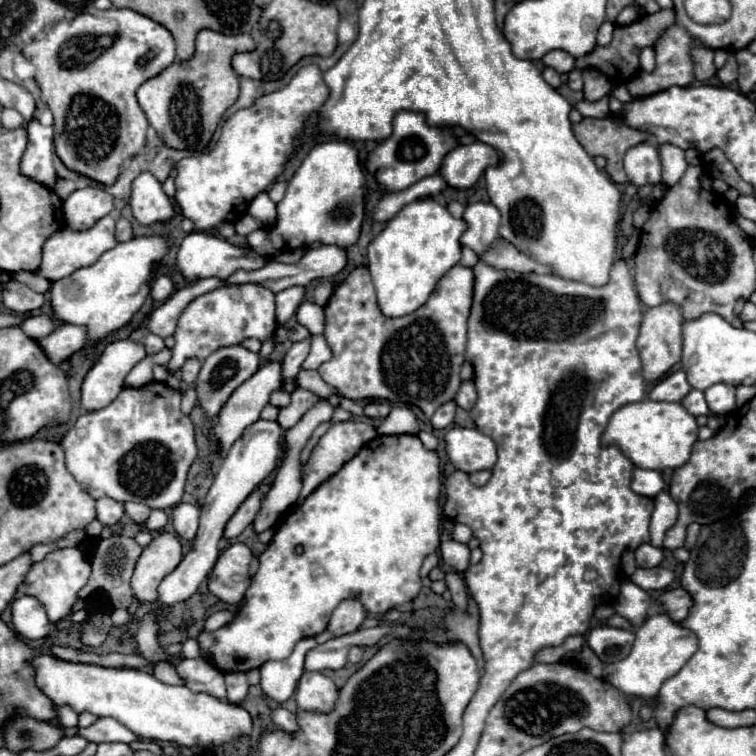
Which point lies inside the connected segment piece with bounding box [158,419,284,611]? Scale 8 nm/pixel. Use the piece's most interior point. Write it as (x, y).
(254, 456)

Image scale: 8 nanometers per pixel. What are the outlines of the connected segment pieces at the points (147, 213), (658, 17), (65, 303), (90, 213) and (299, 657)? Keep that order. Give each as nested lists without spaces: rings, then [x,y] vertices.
[[[144,171],[132,181],[130,207],[138,223],[148,225],[154,221],[168,221],[174,215],[168,195],[162,191],[160,181]]]
[[[660,9],[658,13],[652,15],[642,15],[638,21],[630,23],[630,25],[616,25],[614,27],[614,35],[612,41],[606,47],[596,45],[594,51],[590,51],[588,55],[584,55],[582,59],[576,59],[576,69],[600,69],[602,73],[606,73],[610,79],[632,79],[638,73],[638,55],[644,47],[654,47],[656,39],[660,37],[660,33],[670,27],[674,23],[674,11],[672,9]]]
[[[162,235],[132,237],[106,251],[94,265],[74,271],[70,277],[58,279],[50,287],[54,315],[64,323],[88,327],[88,343],[100,341],[122,329],[142,307],[150,293],[154,269],[168,253],[168,239]]]
[[[84,187],[70,193],[64,201],[66,225],[74,231],[84,231],[92,227],[98,219],[114,209],[114,197],[106,189]]]
[[[314,637],[300,639],[290,657],[284,661],[266,661],[260,667],[260,687],[266,697],[282,703],[292,697],[300,675],[304,673],[304,657],[316,647]]]

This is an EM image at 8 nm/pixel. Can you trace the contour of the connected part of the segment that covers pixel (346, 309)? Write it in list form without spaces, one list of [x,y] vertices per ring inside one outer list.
[[[454,265],[448,273],[440,277],[430,299],[418,311],[406,317],[390,319],[382,315],[376,303],[376,293],[368,267],[356,267],[346,277],[346,281],[338,285],[328,305],[324,307],[324,319],[326,319],[324,337],[328,347],[332,349],[332,359],[322,363],[318,373],[328,385],[336,387],[348,399],[370,397],[370,399],[386,399],[390,403],[416,405],[418,409],[422,409],[426,417],[432,417],[432,413],[440,405],[454,399],[462,383],[458,373],[460,365],[464,363],[464,351],[466,351],[466,321],[472,307],[472,287],[474,287],[472,269]]]

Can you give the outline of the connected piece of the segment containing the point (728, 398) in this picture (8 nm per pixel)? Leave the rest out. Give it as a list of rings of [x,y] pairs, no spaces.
[[[716,383],[704,391],[706,403],[714,415],[726,415],[736,405],[736,389],[726,383]]]

